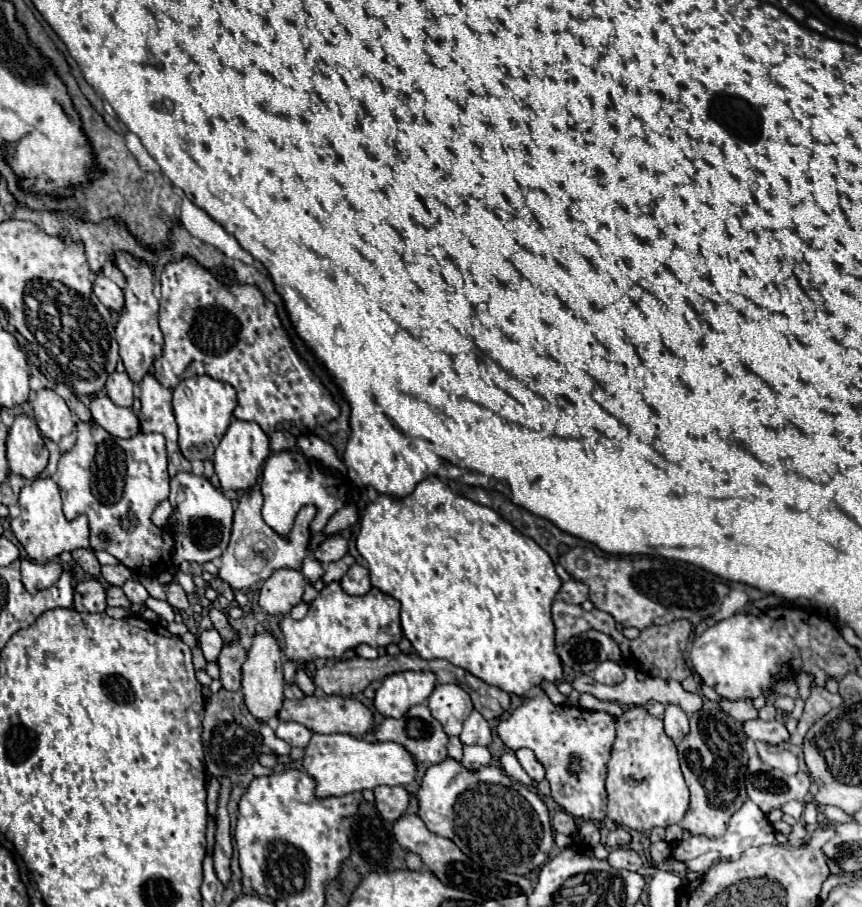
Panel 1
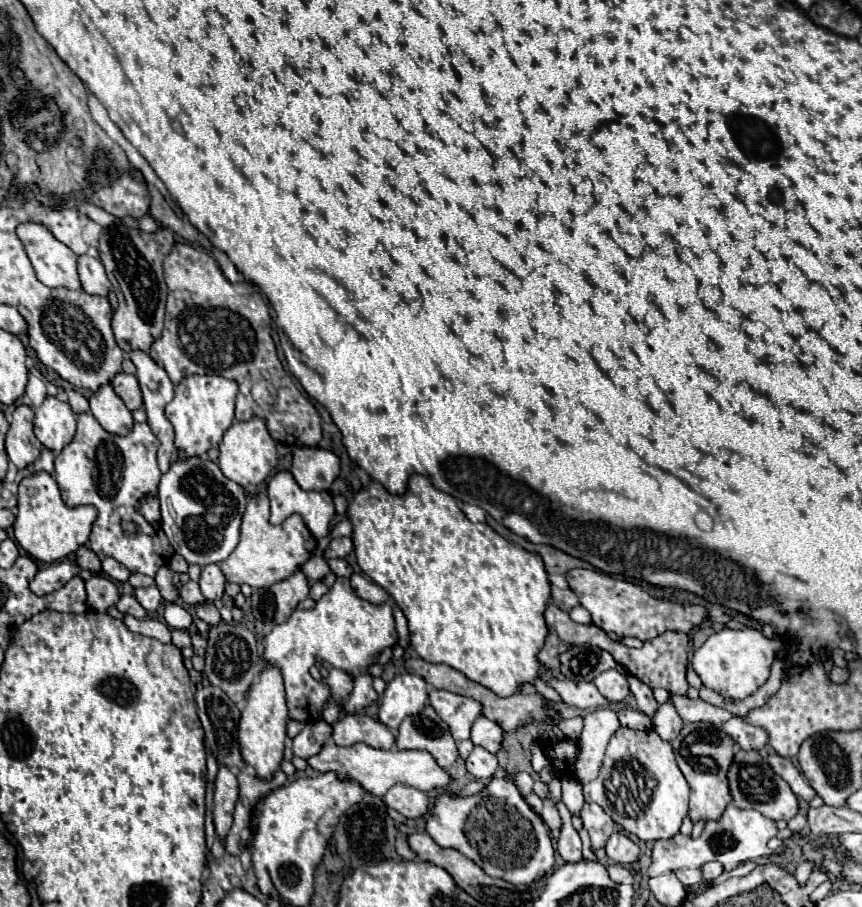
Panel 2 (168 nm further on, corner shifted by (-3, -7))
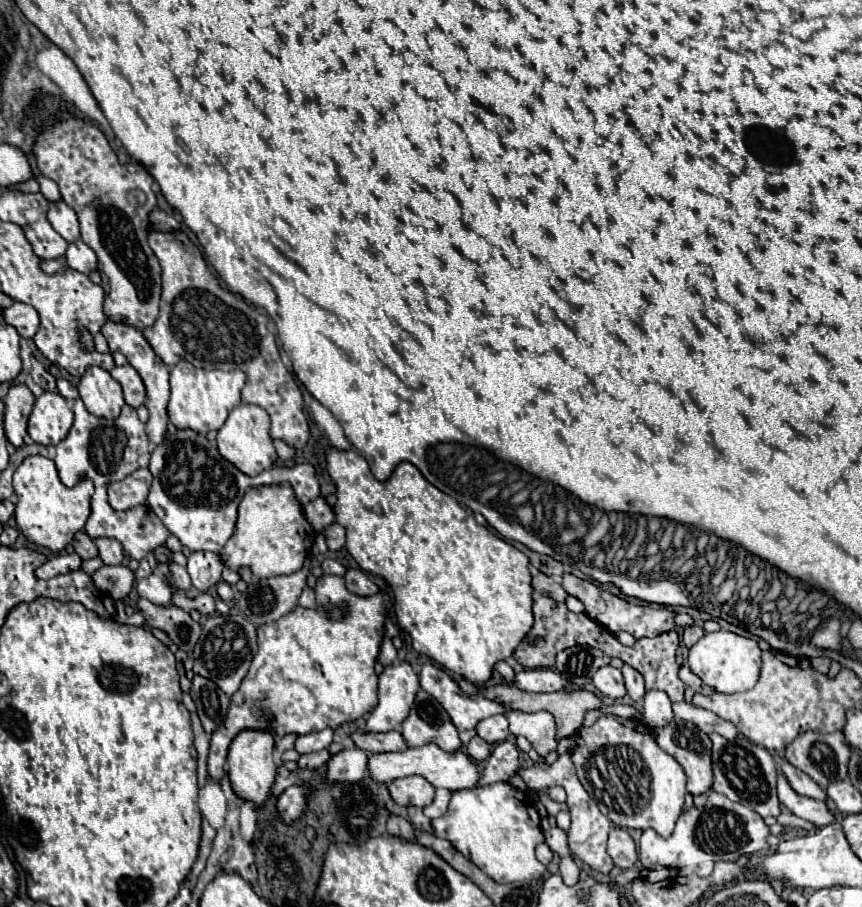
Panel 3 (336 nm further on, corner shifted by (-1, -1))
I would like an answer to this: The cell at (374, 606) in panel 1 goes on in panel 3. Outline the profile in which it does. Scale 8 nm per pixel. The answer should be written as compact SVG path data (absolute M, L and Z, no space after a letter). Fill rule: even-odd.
M323 576L319 580L325 580L325 604L323 600L317 602L315 610L307 610L297 606L291 614L263 624L257 628L259 638L259 650L253 656L251 668L241 682L237 694L231 698L229 706L229 718L225 718L225 726L217 730L217 734L211 736L211 748L209 748L209 776L215 782L221 782L225 776L225 764L227 764L227 752L229 744L235 738L237 732L245 728L263 728L271 730L279 736L295 732L295 734L309 734L323 728L337 728L343 722L353 722L361 718L365 712L373 710L377 704L377 674L373 672L375 660L381 650L381 640L385 634L385 616L391 608L391 600L387 594L375 594L375 596L357 596L345 588L343 576ZM331 606L343 606L347 612L341 618L327 616L327 608Z

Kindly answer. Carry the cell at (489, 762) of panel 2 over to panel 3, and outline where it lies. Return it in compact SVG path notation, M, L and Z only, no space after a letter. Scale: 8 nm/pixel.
M473 736L473 738L471 738L471 742L467 744L467 754L469 754L473 760L483 762L483 760L487 760L487 758L489 758L489 754L491 754L491 746L489 746L483 738Z

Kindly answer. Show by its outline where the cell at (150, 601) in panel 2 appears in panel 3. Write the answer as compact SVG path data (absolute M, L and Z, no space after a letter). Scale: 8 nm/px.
M151 574L137 582L137 594L141 598L151 600L153 604L169 604L173 596L173 588L167 586L167 578L159 574Z

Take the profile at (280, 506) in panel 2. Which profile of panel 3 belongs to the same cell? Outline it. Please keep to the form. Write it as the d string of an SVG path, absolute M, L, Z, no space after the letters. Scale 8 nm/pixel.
M319 496L319 498L311 500L309 504L305 504L305 506L303 506L303 514L305 514L305 518L309 520L309 524L311 524L319 534L325 532L325 528L329 528L329 526L335 522L335 512L333 512L333 508L325 502L323 496Z

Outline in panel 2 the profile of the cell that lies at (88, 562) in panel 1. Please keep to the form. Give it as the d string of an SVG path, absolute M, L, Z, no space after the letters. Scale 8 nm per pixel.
M83 546L83 548L77 550L77 564L83 570L89 570L89 572L101 572L101 560L87 546Z

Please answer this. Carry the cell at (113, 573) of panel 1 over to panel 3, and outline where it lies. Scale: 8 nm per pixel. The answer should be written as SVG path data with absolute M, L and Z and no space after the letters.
M97 538L95 540L97 548L99 548L99 558L109 564L109 566L117 566L123 562L123 550L121 550L121 544L113 538Z

